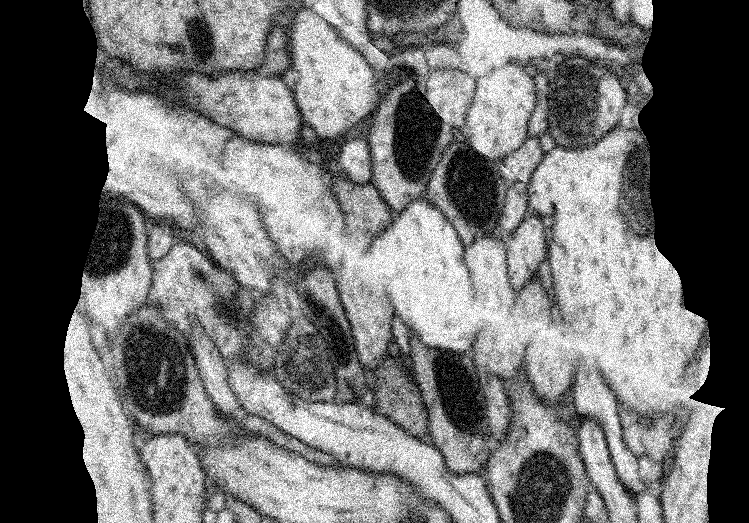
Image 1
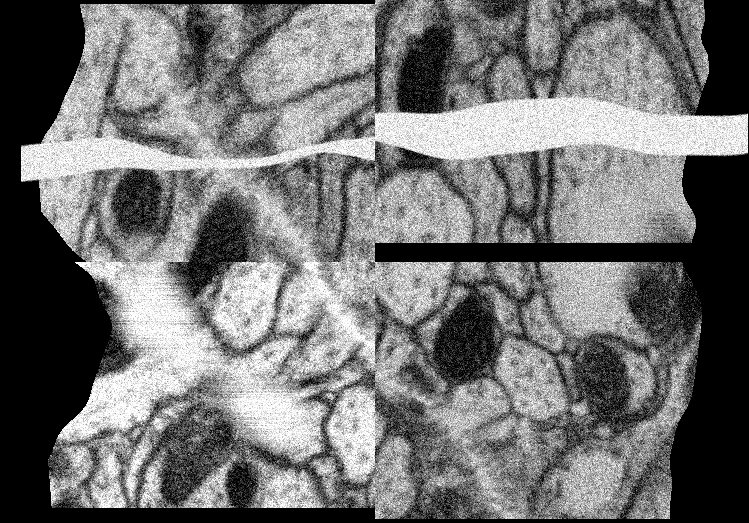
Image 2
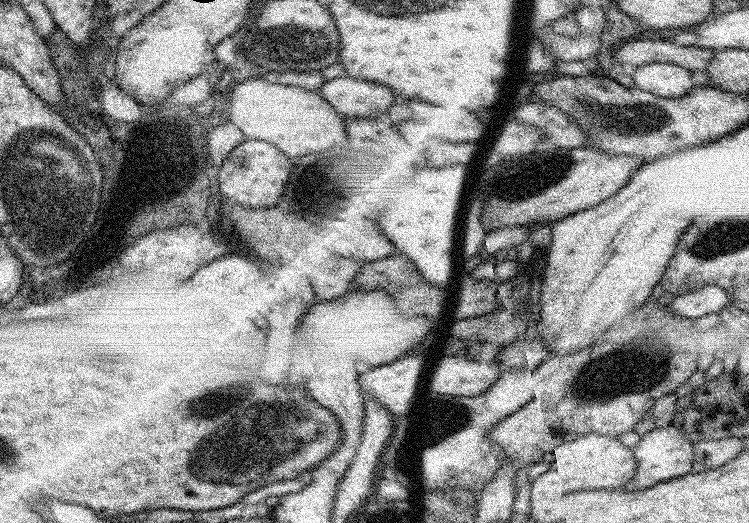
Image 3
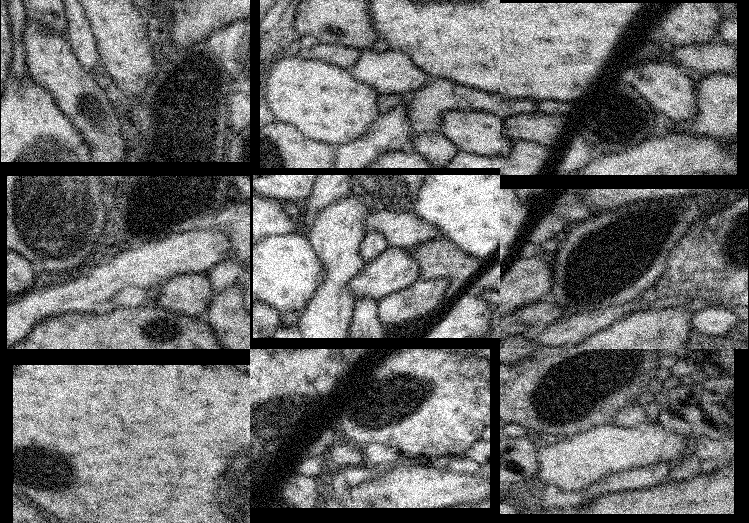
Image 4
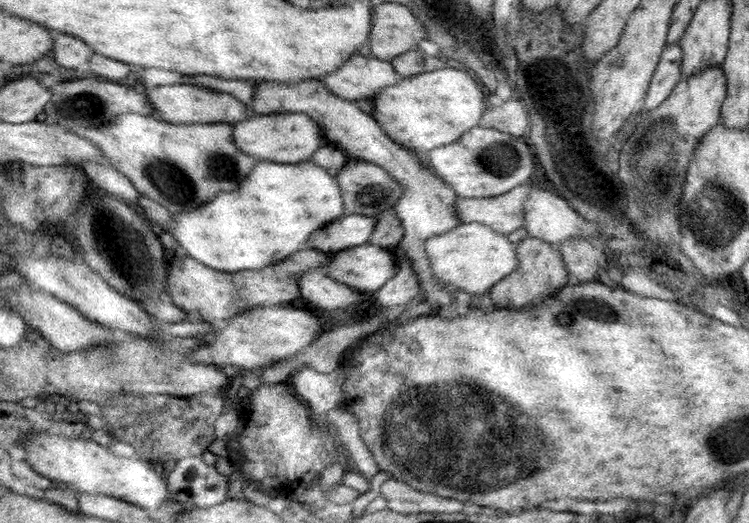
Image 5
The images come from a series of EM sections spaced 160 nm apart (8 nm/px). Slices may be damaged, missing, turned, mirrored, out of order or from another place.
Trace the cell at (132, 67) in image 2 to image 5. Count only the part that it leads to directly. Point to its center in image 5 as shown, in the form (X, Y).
(85, 465)

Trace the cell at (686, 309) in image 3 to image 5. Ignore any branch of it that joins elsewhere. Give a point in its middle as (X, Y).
(3, 328)

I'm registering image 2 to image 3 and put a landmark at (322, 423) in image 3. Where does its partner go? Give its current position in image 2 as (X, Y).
(220, 369)

